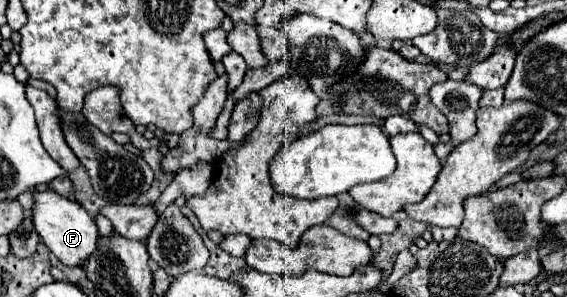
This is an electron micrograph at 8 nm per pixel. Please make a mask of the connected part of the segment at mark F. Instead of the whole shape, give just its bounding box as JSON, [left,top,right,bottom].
[34,190,100,266]

